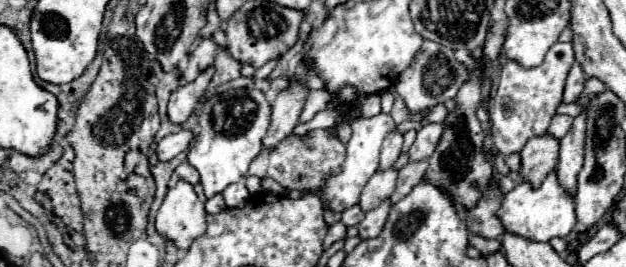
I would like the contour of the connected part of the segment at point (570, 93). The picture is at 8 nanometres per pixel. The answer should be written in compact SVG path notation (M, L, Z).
M573 63L567 83L565 83L565 93L563 93L563 103L573 103L579 99L579 95L583 93L585 87L585 73L581 69L579 63Z

